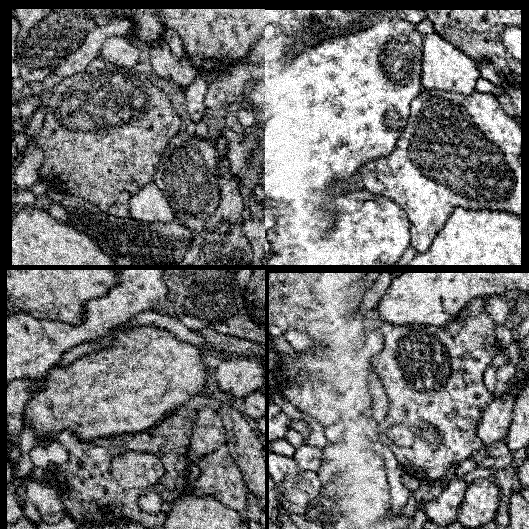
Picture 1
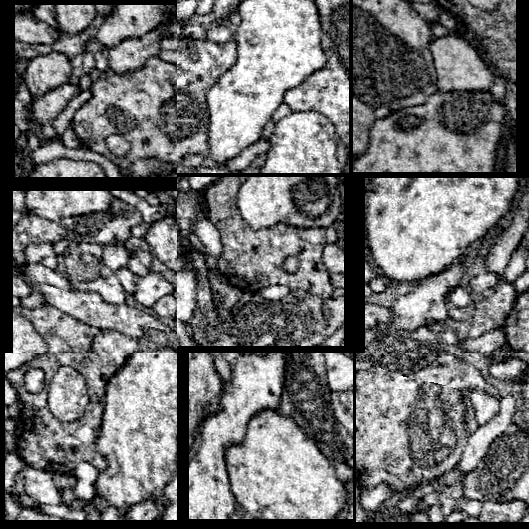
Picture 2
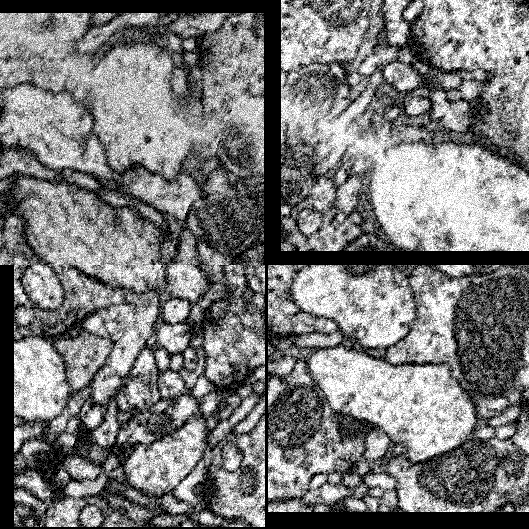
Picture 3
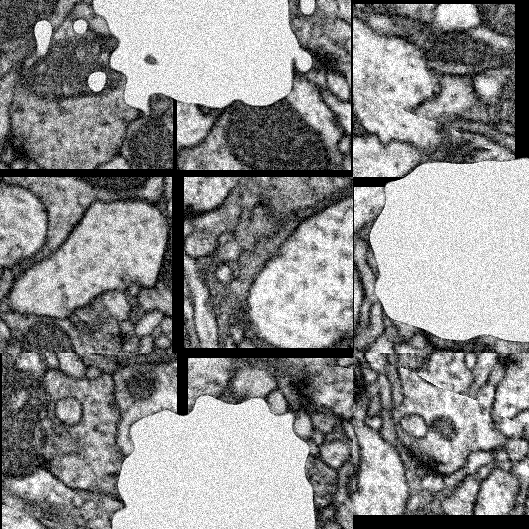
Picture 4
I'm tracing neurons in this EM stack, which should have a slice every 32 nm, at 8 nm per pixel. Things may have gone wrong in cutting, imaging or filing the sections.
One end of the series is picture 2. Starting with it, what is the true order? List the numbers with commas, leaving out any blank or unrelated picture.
2, 1, 3, 4

